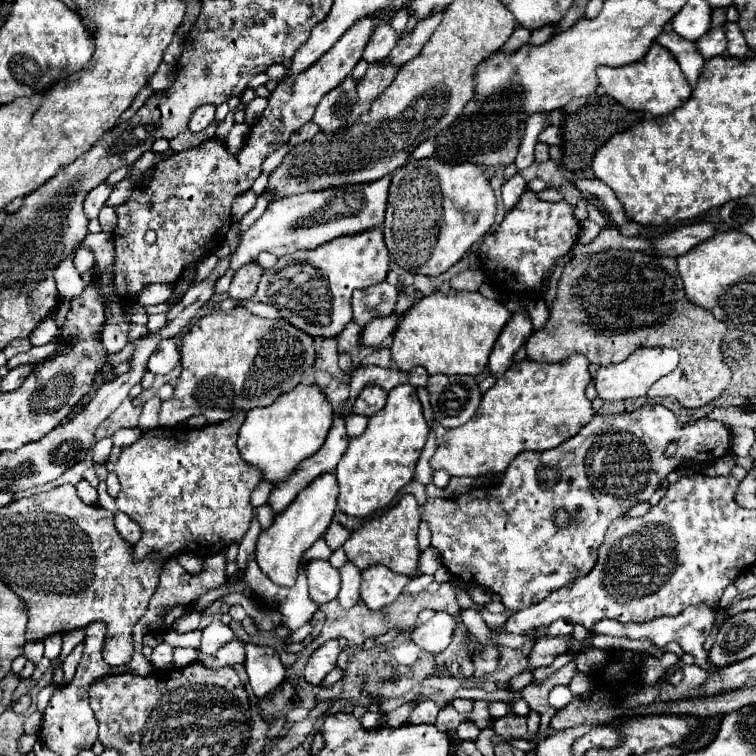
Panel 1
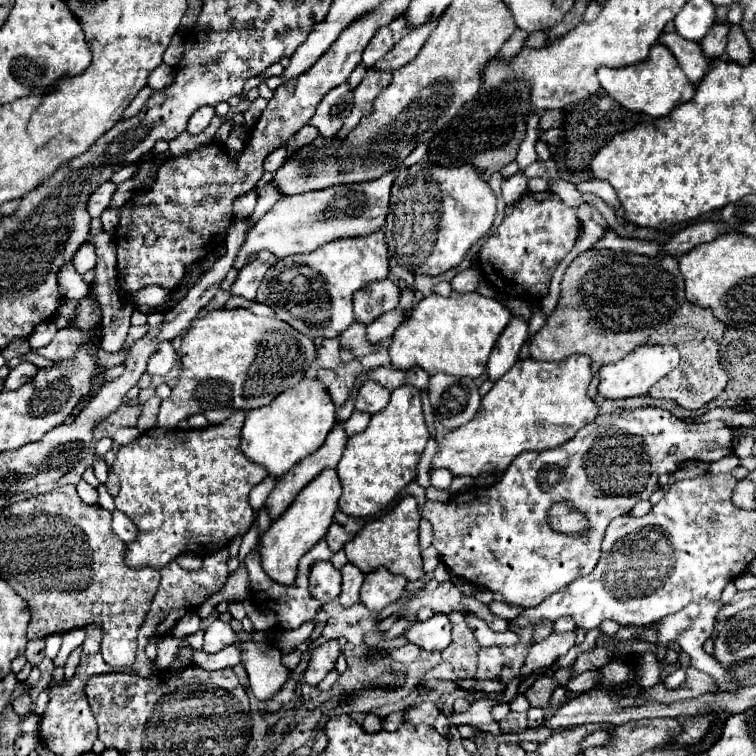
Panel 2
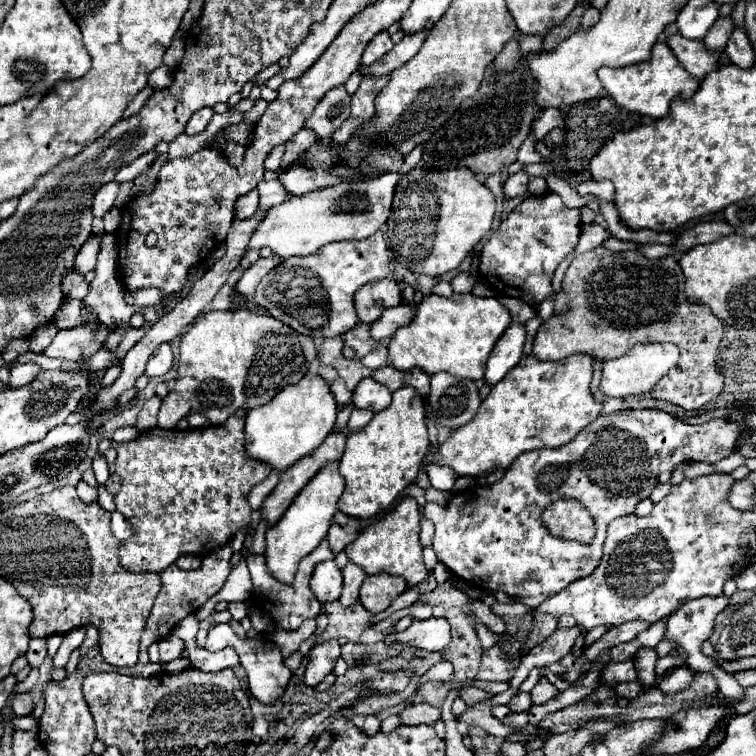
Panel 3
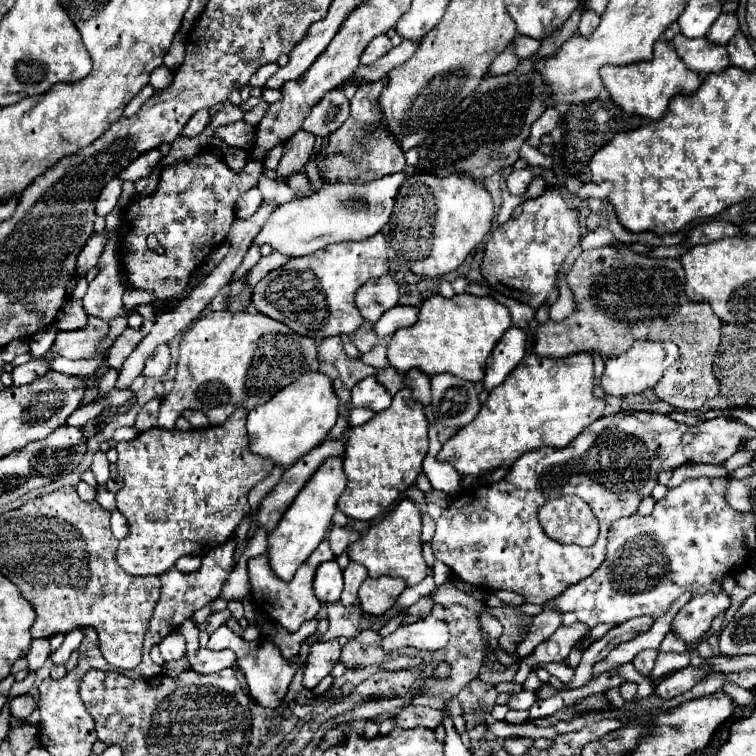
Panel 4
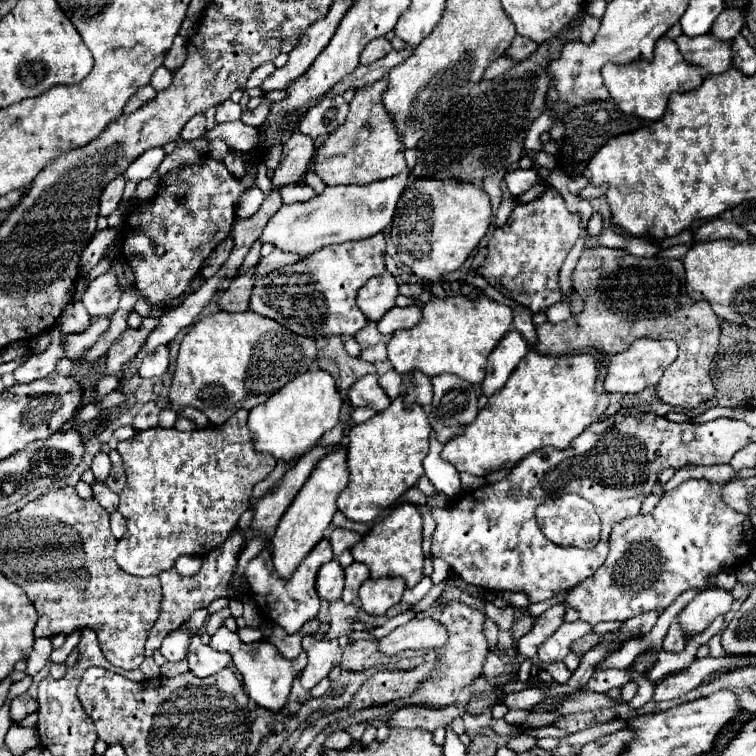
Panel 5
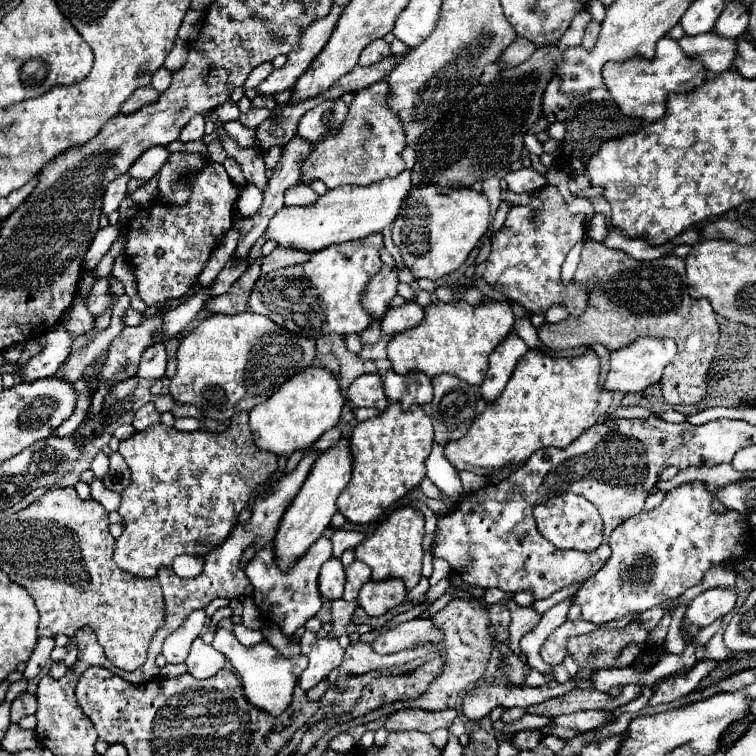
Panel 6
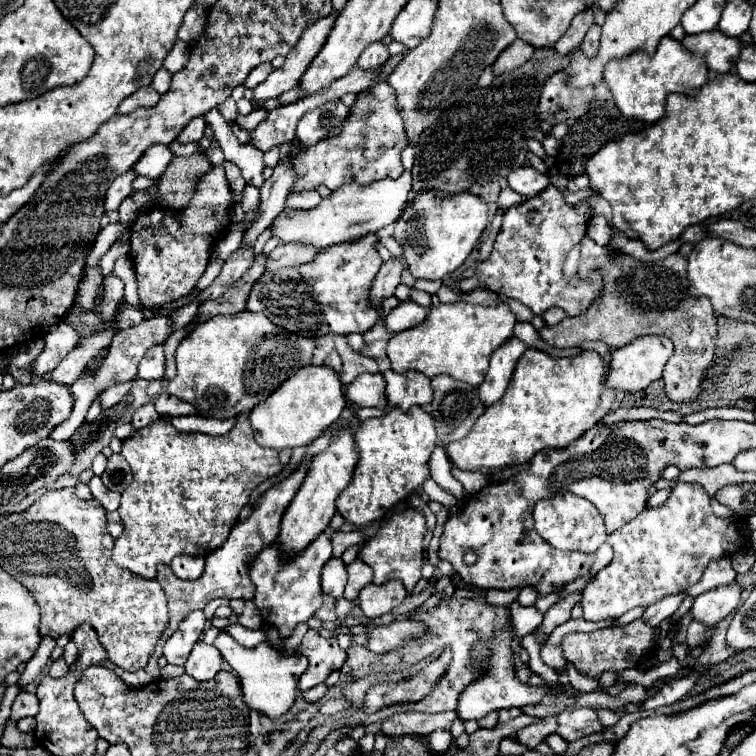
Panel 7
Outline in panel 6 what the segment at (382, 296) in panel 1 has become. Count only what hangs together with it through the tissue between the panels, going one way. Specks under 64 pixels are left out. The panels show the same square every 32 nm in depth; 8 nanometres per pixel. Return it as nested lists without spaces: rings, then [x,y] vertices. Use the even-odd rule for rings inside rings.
[[[384,266],[366,286],[364,290],[364,296],[362,296],[362,304],[364,304],[364,310],[374,318],[374,320],[380,320],[386,310],[390,308],[390,302],[392,298],[396,296],[396,286],[398,286],[398,274]]]

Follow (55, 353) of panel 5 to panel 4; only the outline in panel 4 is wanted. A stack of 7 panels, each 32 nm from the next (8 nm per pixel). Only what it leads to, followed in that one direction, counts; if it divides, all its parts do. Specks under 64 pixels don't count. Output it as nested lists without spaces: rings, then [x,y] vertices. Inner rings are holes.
[[[32,358],[30,362],[22,364],[22,366],[16,366],[12,370],[12,386],[24,386],[24,384],[30,384],[32,380],[36,380],[38,376],[46,374],[48,372],[48,364],[42,362],[42,360],[36,360]]]

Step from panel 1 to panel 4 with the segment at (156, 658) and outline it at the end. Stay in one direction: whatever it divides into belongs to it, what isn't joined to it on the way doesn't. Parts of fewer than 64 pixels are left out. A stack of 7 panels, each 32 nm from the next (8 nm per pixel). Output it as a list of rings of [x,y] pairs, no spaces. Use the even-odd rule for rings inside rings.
[[[172,632],[172,634],[168,634],[168,636],[158,644],[158,648],[160,648],[160,652],[162,652],[164,662],[170,662],[170,660],[178,660],[178,658],[184,656],[184,652],[186,652],[186,642],[184,642],[184,638],[182,638],[180,634]]]

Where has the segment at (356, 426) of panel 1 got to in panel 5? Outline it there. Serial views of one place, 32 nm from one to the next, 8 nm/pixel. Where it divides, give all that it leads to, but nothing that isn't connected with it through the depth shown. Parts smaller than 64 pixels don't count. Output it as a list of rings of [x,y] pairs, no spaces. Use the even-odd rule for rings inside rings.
[[[357,407],[354,409],[354,411],[351,414],[352,421],[355,424],[361,424],[368,419],[370,419],[372,416],[374,416],[377,412],[375,410],[372,410],[372,408],[368,407]]]

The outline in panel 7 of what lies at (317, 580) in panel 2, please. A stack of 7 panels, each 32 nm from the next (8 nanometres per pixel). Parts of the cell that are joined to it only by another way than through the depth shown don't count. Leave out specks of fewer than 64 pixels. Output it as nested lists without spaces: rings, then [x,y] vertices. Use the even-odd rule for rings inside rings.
[[[330,558],[322,568],[322,592],[332,598],[342,598],[346,586],[346,566],[340,558]]]

